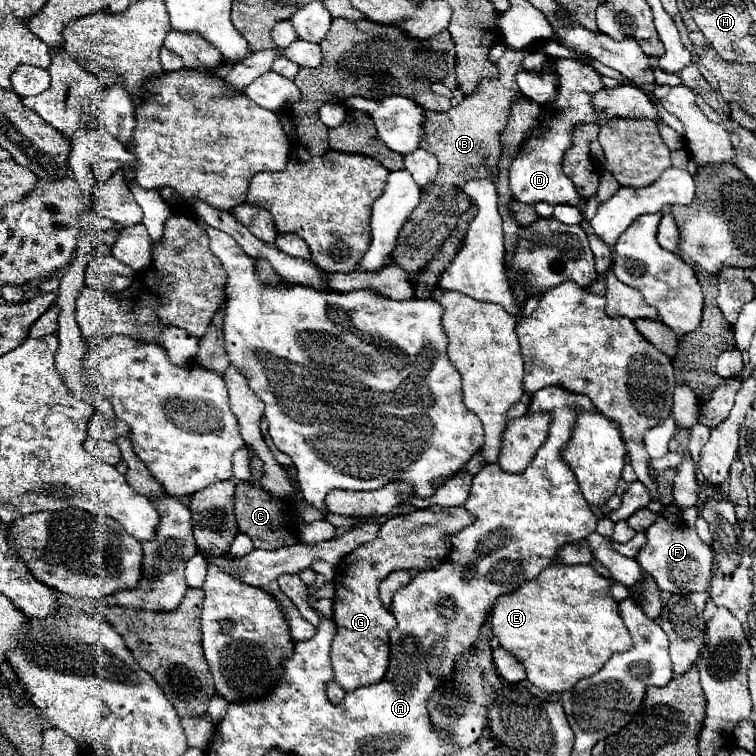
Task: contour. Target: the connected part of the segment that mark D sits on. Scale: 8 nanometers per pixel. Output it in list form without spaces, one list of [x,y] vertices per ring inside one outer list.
[[[557,59],[555,71],[559,75],[557,99],[549,105],[541,107],[541,127],[537,137],[529,137],[519,155],[513,159],[509,167],[509,187],[515,201],[535,205],[539,201],[559,205],[575,205],[583,211],[585,199],[575,191],[575,185],[565,177],[561,163],[563,155],[571,147],[571,137],[575,127],[585,123],[597,123],[597,111],[591,103],[593,93],[603,89],[603,77],[583,59]]]

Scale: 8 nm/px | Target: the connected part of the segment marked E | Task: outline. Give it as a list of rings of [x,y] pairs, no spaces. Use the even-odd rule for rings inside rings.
[[[555,563],[541,577],[523,583],[519,589],[499,597],[493,605],[493,635],[525,669],[527,681],[547,695],[571,691],[579,679],[595,675],[617,651],[633,647],[631,635],[619,617],[617,601],[611,597],[611,579],[599,575],[591,565]]]

